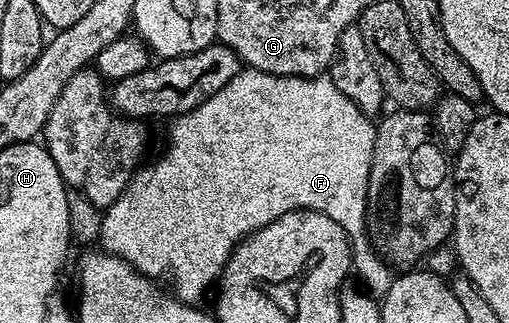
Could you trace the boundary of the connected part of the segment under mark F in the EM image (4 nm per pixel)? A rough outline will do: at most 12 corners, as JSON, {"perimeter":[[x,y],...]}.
{"perimeter":[[243,69],[172,118],[102,250],[195,305],[290,211],[377,299],[376,124],[329,77]]}

